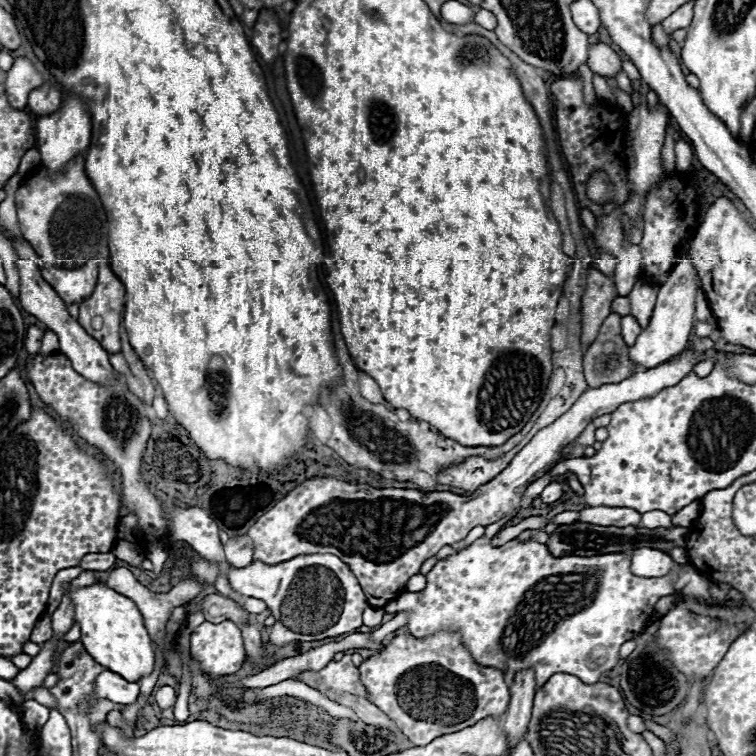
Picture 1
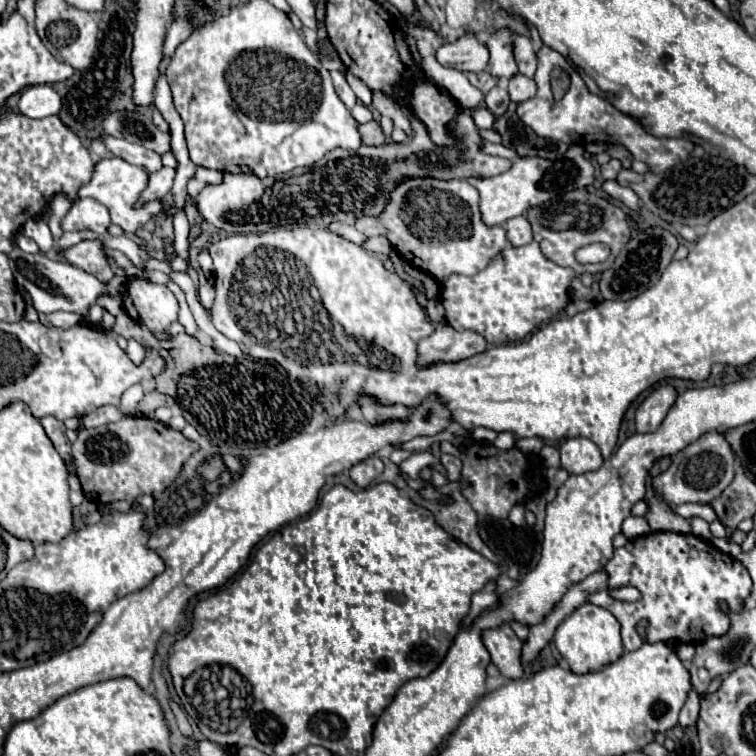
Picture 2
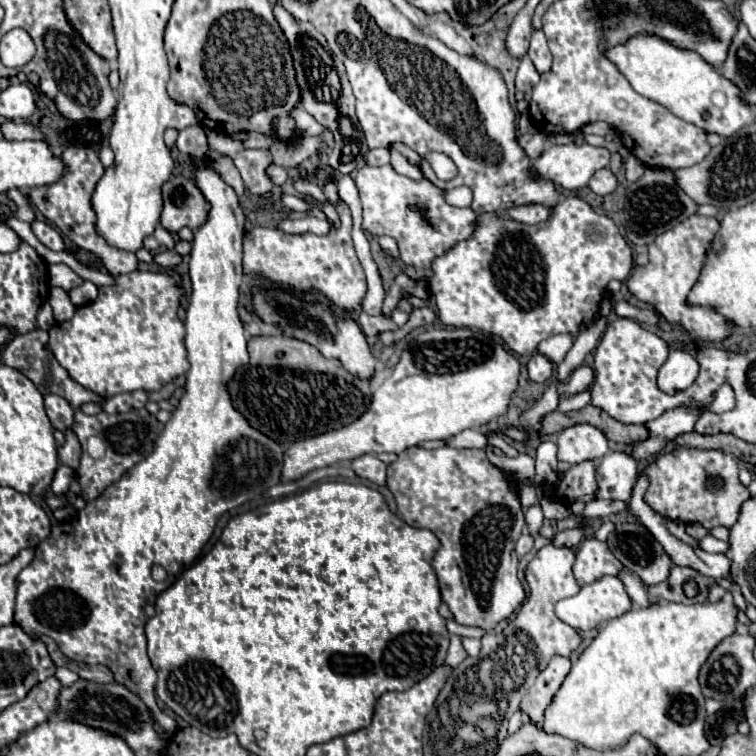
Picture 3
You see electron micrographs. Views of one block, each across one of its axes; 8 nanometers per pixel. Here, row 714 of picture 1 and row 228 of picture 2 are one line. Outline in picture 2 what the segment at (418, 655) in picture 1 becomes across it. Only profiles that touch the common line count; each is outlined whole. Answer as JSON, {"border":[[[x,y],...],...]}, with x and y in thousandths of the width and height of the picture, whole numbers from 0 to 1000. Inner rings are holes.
{"border":[[[571,235],[534,238],[534,243],[526,243],[519,251],[519,265],[513,267],[513,275],[505,280],[500,291],[513,302],[513,317],[526,331],[526,336],[548,354],[571,362],[579,373],[590,370],[595,362],[624,365],[640,357],[672,325],[672,315],[667,317],[667,302],[661,299],[646,302],[635,291],[632,254],[616,238],[593,238],[593,241]]]}

